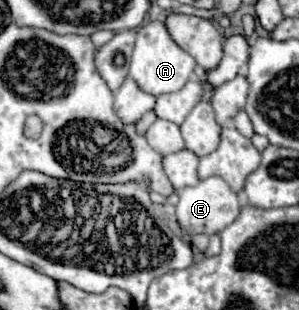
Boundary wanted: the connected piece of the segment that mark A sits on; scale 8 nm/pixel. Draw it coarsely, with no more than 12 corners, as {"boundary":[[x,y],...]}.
{"boundary":[[162,22],[138,30],[130,78],[152,96],[178,92],[194,58]]}

